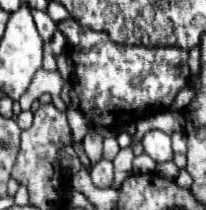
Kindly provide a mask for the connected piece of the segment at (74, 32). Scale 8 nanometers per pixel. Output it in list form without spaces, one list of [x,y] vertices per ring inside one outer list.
[[[75,19],[61,21],[57,25],[67,37],[67,55],[73,61],[71,85],[79,97],[79,111],[89,119],[91,125],[117,127],[119,115],[121,125],[149,117],[163,107],[169,109],[171,101],[187,85],[189,79],[189,53],[181,47],[143,47],[143,45],[119,45],[105,33],[81,27]]]

